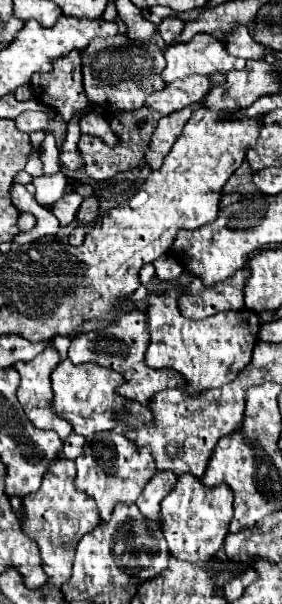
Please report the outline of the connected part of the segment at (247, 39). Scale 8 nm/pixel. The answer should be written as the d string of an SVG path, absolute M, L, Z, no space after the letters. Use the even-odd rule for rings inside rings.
M240 26L236 28L236 32L232 32L230 36L226 36L222 40L224 48L228 48L228 54L232 56L240 56L240 58L250 58L250 60L260 60L264 56L264 46L256 44L248 32L248 28Z

